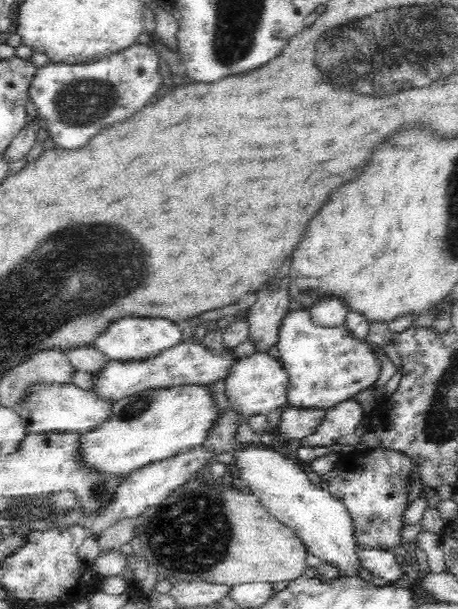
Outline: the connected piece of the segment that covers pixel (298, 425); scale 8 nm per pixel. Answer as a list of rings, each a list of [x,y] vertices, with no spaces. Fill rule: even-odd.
[[[285,406],[282,409],[278,434],[284,440],[302,439],[310,435],[324,417],[324,408]]]

